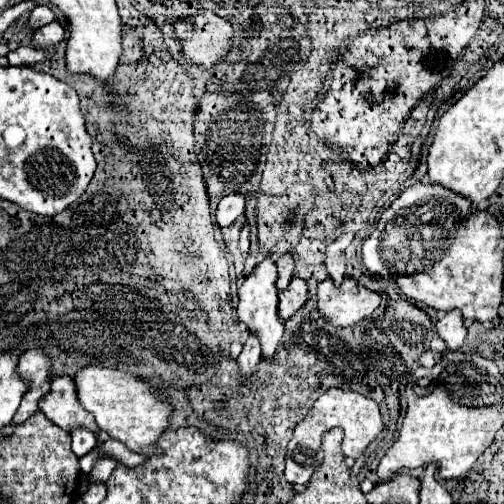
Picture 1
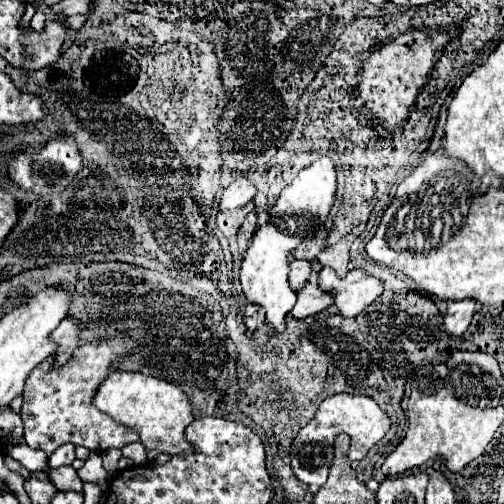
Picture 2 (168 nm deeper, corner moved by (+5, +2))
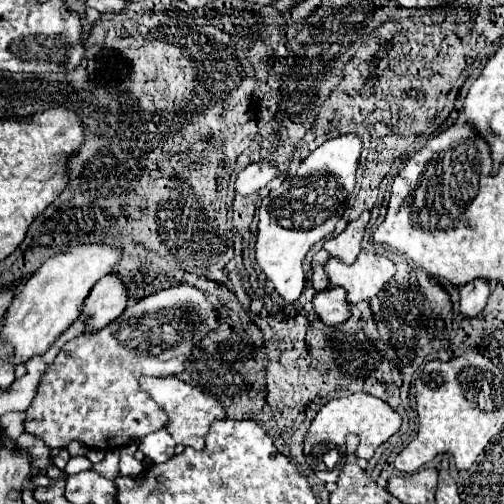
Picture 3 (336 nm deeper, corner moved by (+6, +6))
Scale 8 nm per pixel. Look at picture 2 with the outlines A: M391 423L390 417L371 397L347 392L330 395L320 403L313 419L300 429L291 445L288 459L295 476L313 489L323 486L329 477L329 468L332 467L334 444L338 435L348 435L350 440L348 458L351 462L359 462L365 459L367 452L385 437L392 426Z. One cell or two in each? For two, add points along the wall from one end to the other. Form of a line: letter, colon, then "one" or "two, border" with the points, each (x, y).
A: one

